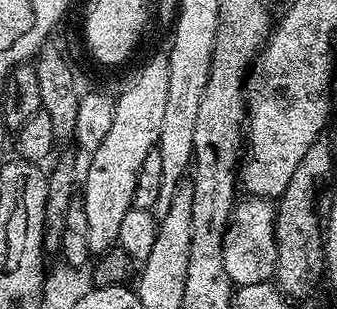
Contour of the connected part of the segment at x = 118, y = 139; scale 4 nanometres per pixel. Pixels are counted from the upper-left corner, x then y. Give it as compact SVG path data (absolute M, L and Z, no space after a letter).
M162 53L162 55L154 55L142 68L138 71L138 76L127 85L122 91L122 96L117 96L114 104L114 116L112 117L112 126L108 128L108 134L104 136L104 141L100 141L100 149L96 149L89 156L90 168L86 171L86 188L81 188L80 198L84 205L84 213L88 213L88 245L91 252L101 253L110 250L118 242L118 234L120 233L120 224L123 222L124 215L134 205L134 194L136 193L136 177L140 173L140 165L144 165L144 157L148 157L148 153L152 153L158 146L158 138L160 137L160 124L164 117L164 108L168 101L168 61L170 60L169 54Z

